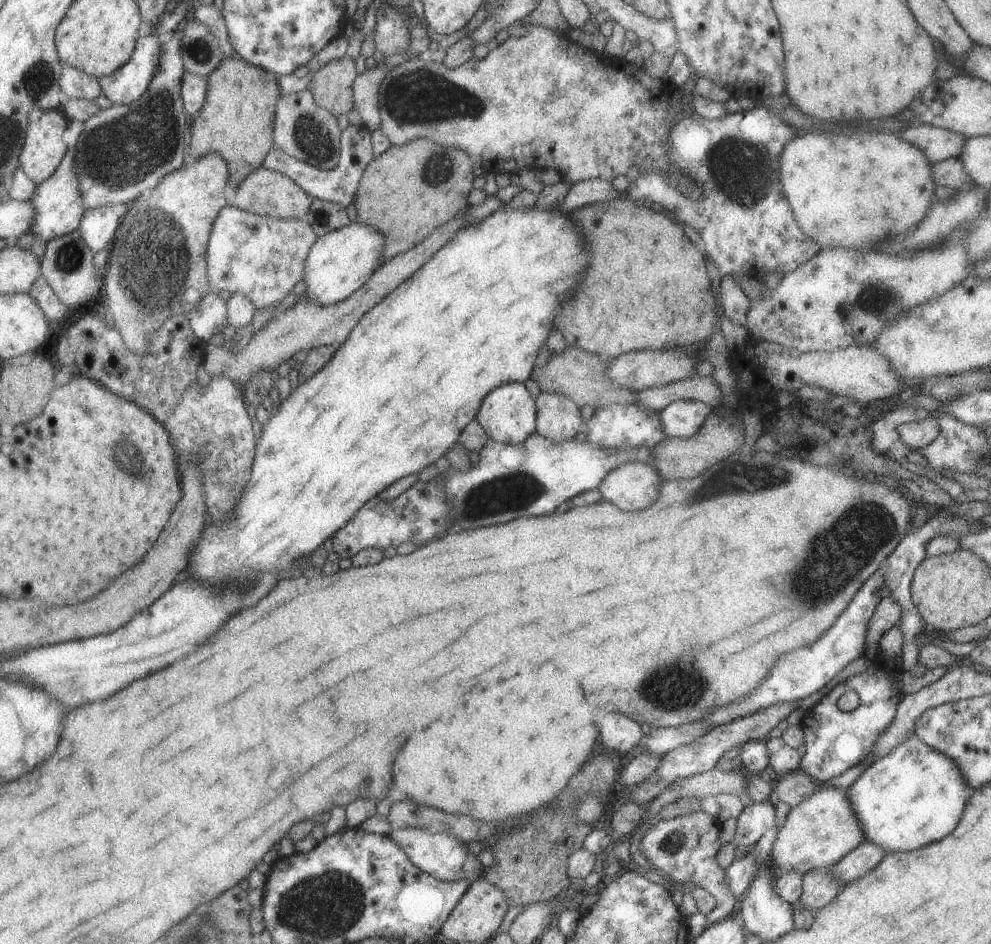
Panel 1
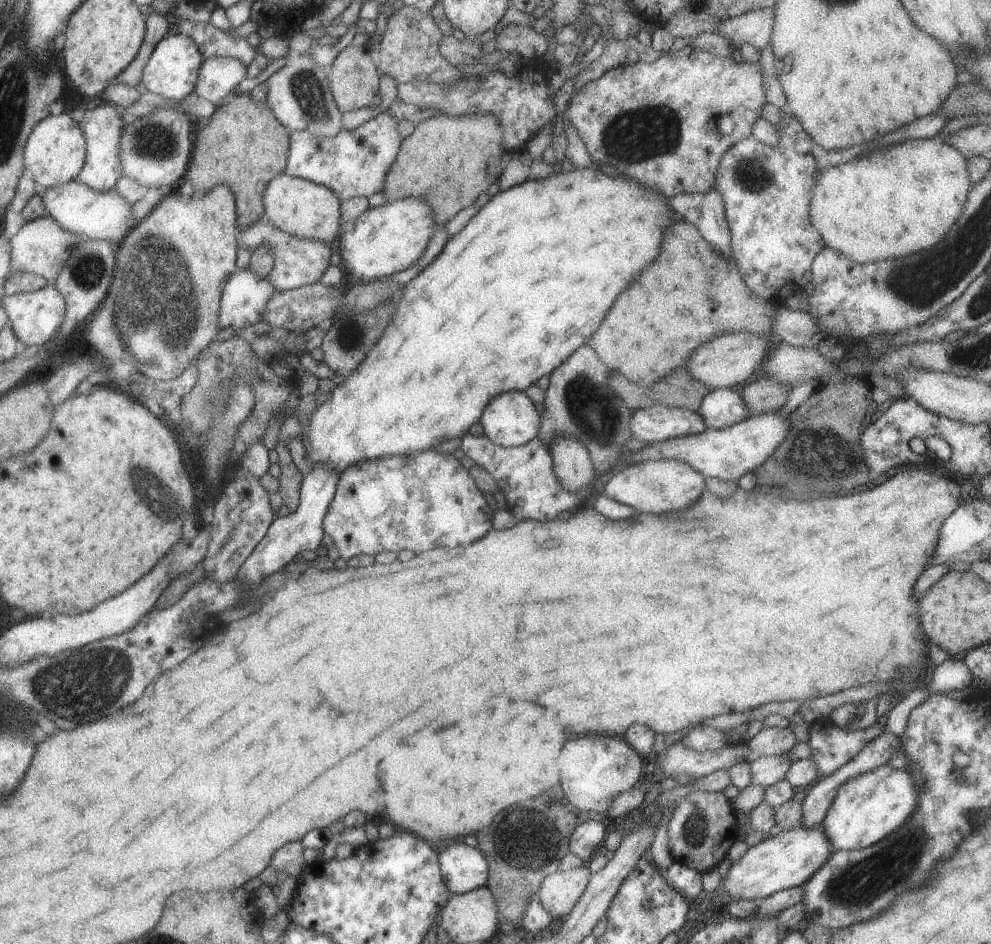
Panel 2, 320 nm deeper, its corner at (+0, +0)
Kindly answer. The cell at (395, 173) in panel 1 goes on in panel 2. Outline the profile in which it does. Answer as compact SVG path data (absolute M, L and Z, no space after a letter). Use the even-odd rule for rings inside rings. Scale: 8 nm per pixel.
M436 114L417 124L410 136L402 138L399 152L385 174L383 198L385 203L403 198L423 198L433 212L433 222L436 222L437 227L444 227L459 210L473 204L477 196L486 193L487 186L498 179L503 169L501 168L503 153L501 126L493 114L471 116Z

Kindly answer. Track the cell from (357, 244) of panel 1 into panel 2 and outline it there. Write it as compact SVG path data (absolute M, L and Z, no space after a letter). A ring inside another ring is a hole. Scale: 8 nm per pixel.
M403 198L361 212L351 230L338 236L339 256L343 267L361 282L385 278L391 273L412 267L423 254L429 238L437 230L433 212L423 198Z

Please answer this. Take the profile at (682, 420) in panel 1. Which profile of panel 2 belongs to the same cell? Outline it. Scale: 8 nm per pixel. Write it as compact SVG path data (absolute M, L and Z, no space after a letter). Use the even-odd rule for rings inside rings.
M719 387L707 393L697 412L707 429L730 427L751 415L741 396L731 387Z

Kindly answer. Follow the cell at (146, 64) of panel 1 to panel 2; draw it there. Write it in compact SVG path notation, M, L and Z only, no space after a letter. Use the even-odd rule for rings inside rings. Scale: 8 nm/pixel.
M182 33L174 36L166 35L155 44L151 56L147 58L147 62L142 69L141 83L147 92L163 96L163 100L182 101L191 92L194 92L197 70L199 70L201 60L204 60L203 56L199 54L195 42L189 36Z

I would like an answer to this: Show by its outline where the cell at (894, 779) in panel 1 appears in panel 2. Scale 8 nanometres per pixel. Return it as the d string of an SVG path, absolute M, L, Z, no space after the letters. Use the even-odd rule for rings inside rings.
M881 765L843 781L821 821L823 834L833 851L857 850L875 844L903 824L915 810L919 785L911 782L907 770Z

